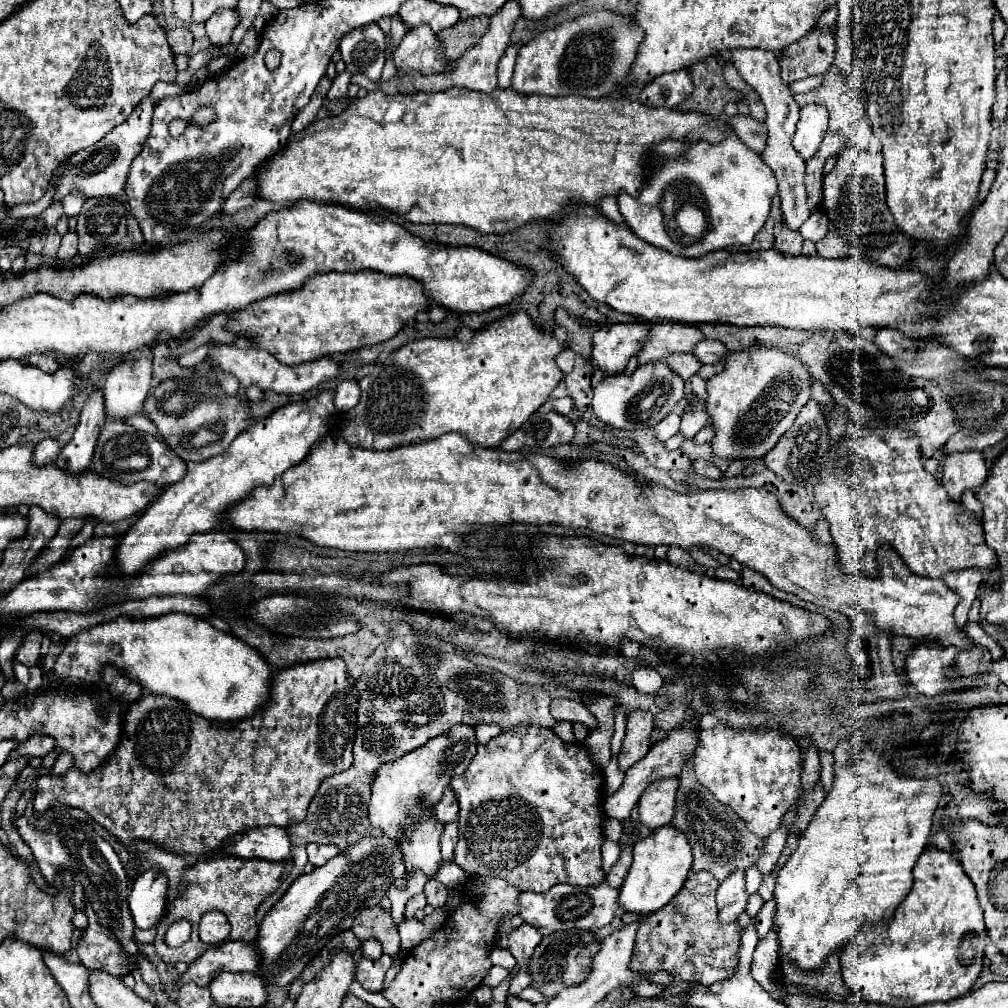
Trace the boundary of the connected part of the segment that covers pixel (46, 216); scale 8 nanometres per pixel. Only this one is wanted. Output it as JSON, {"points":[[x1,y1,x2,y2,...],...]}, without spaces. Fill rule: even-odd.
{"points":[[52,202,52,206,50,206,50,208,40,216,40,218,36,218,36,220,28,220,28,226,34,228,34,224,36,224,38,220,44,220,48,226,56,226,56,222,60,220,62,214,64,214,62,204,60,204,60,202]]}

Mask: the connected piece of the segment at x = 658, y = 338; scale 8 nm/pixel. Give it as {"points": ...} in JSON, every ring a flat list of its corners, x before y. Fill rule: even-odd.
{"points":[[668,320,658,322,638,354,638,364,666,360,674,352,692,352,700,340,704,340,704,334,696,326]]}

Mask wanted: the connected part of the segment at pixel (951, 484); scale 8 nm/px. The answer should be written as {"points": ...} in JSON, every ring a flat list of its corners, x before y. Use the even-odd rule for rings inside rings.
{"points":[[968,450,942,454,942,484,952,500,960,500,964,490,976,490,984,484,988,468,984,462,984,452]]}

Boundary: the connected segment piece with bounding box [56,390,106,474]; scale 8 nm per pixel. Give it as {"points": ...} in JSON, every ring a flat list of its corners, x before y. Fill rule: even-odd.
{"points":[[94,390,88,398,88,402,82,408,80,422,76,426,74,438,70,444,66,444,56,460,56,466,70,474,80,474,90,468,90,458,94,454,96,440,100,436,100,430,106,422,104,414,104,394,102,390]]}

